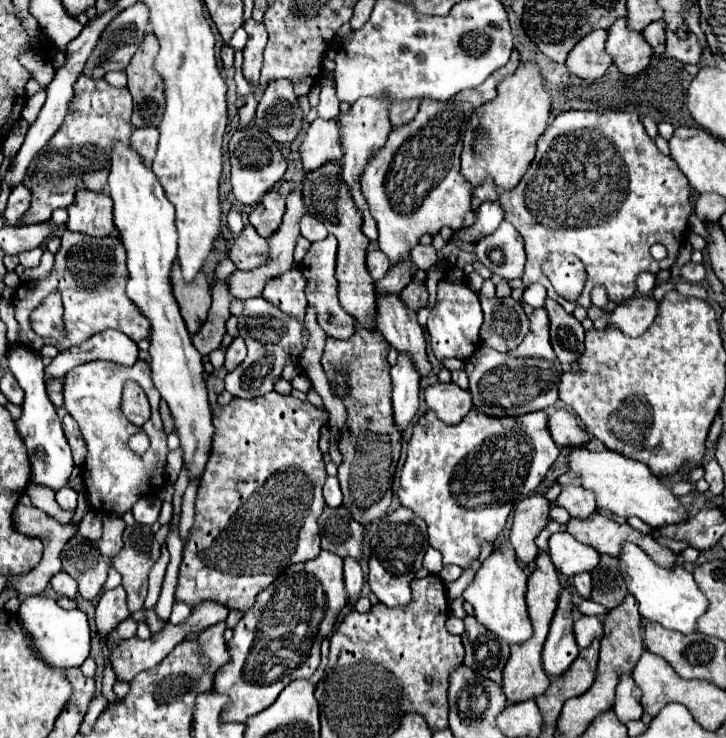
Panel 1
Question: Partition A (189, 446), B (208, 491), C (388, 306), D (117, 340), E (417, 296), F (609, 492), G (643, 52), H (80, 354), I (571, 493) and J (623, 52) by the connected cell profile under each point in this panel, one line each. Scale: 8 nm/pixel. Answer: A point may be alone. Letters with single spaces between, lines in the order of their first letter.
A
B
C
D H
E
F
G J
I

